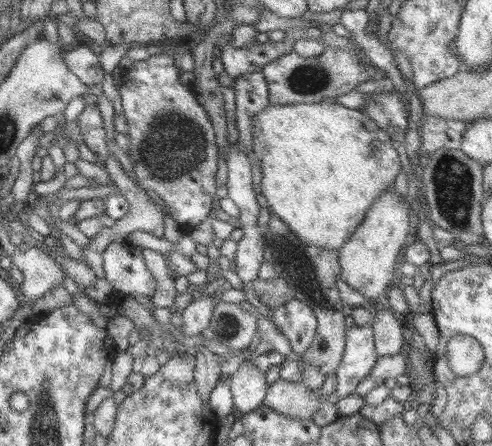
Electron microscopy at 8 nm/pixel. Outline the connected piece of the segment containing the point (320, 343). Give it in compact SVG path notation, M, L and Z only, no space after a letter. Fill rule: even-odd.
M273 214L269 216L269 223L265 227L259 226L259 233L263 237L263 262L273 265L276 277L279 277L287 286L291 287L293 298L307 304L316 319L315 335L307 349L300 355L305 365L317 367L324 376L333 375L335 368L341 361L345 347L344 304L339 299L339 292L335 282L339 276L337 250L325 250L307 245L291 233L287 226ZM311 251L311 255L309 255ZM309 263L309 267L307 267Z

